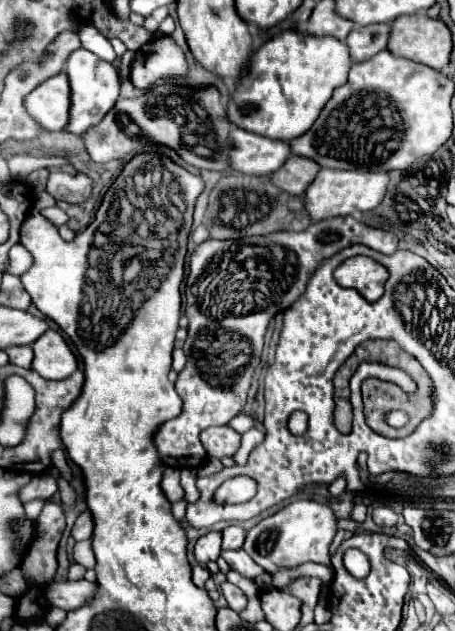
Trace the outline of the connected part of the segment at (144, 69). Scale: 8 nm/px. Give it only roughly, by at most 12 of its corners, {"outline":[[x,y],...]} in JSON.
{"outline":[[172,36],[136,52],[128,78],[148,90],[186,76],[188,62]]}

